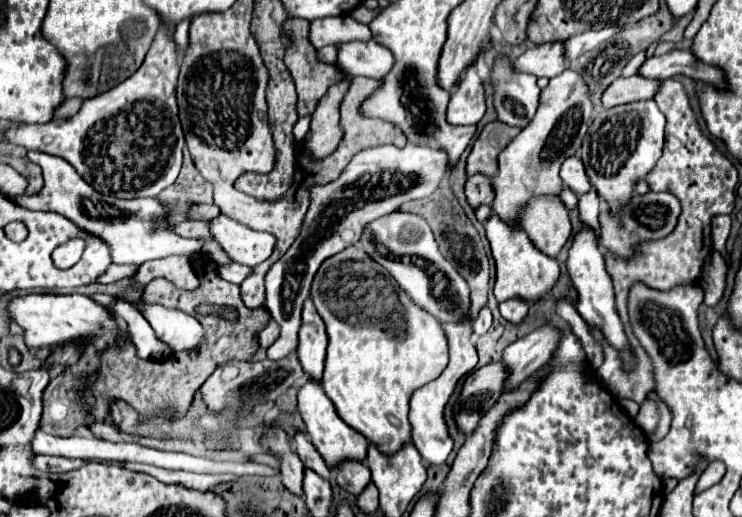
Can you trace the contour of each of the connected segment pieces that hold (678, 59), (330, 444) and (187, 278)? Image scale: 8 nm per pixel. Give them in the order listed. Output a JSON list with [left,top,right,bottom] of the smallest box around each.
[[637,51,725,87],[299,379,369,467],[129,257,199,289]]

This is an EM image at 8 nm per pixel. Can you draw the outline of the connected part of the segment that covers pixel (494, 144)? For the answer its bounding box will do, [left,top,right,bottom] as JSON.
[467,121,521,177]

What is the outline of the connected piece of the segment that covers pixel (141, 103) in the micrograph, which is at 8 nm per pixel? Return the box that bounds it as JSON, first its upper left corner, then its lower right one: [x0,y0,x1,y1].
[5,27,185,199]

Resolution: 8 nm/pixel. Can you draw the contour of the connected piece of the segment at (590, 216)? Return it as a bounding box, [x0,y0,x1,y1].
[579,187,601,233]

